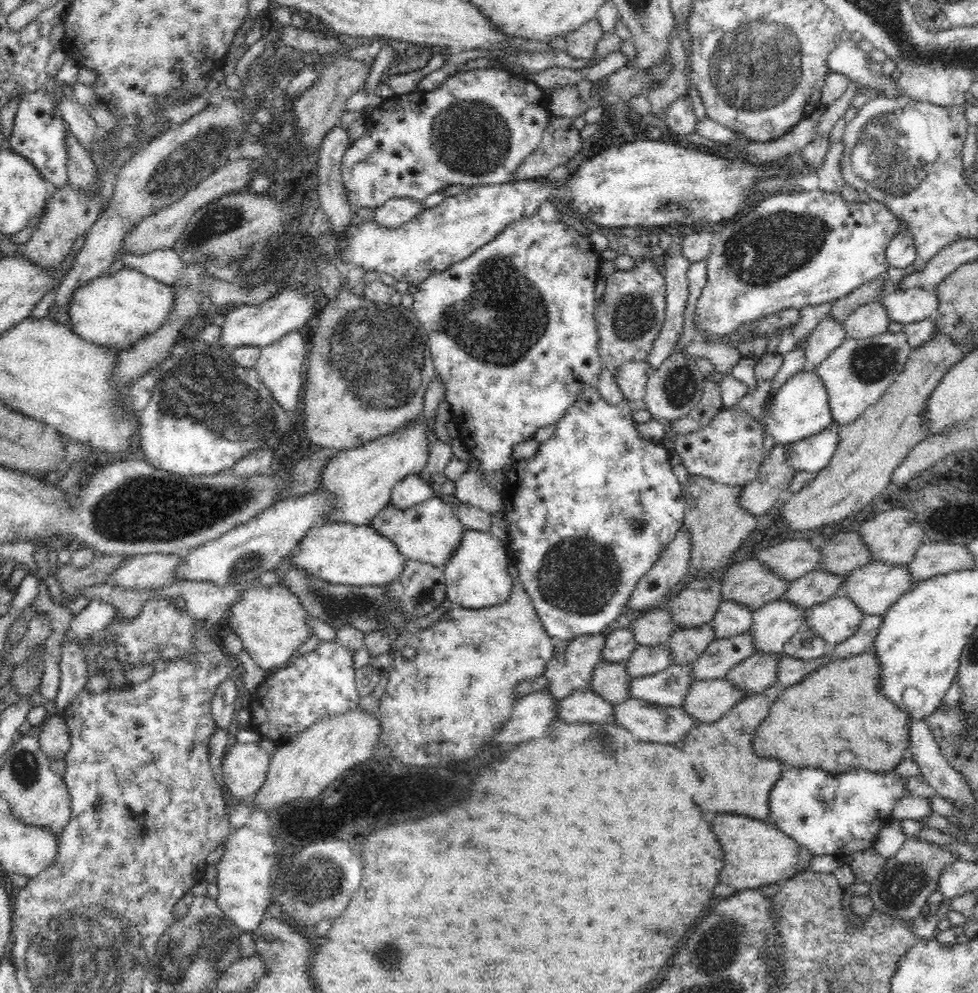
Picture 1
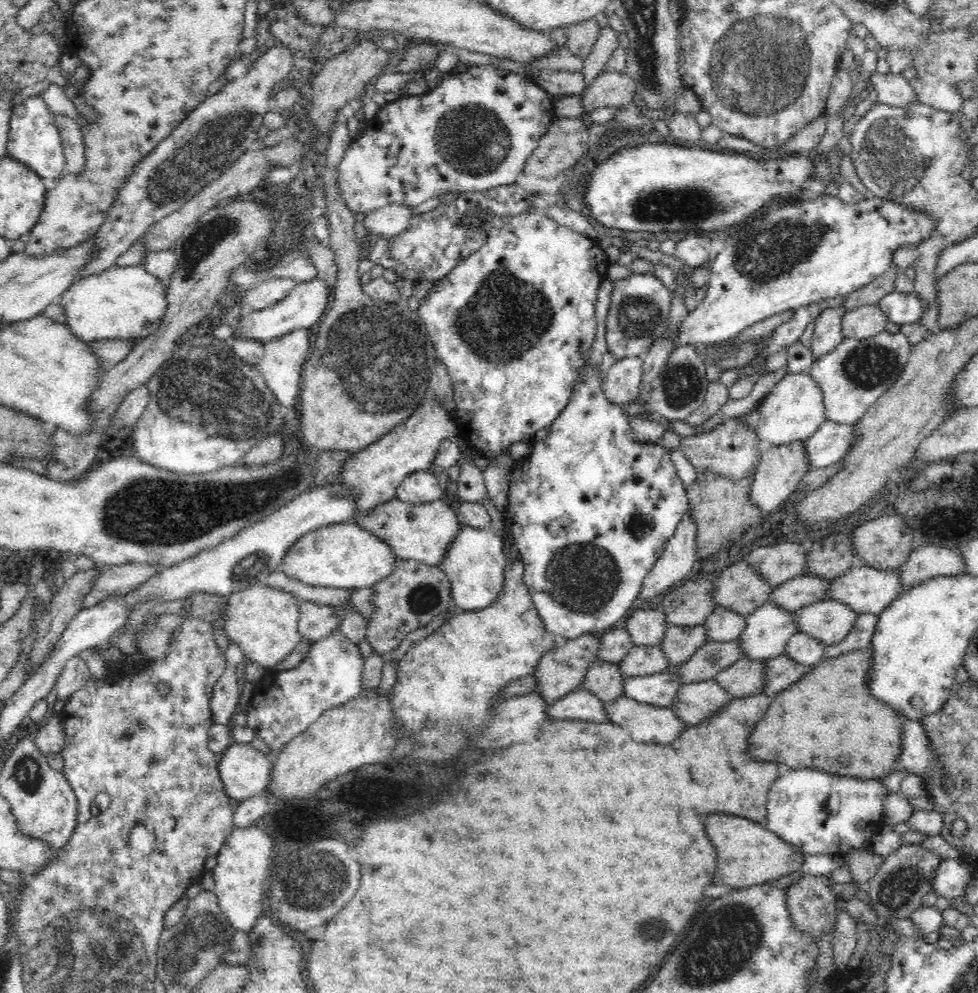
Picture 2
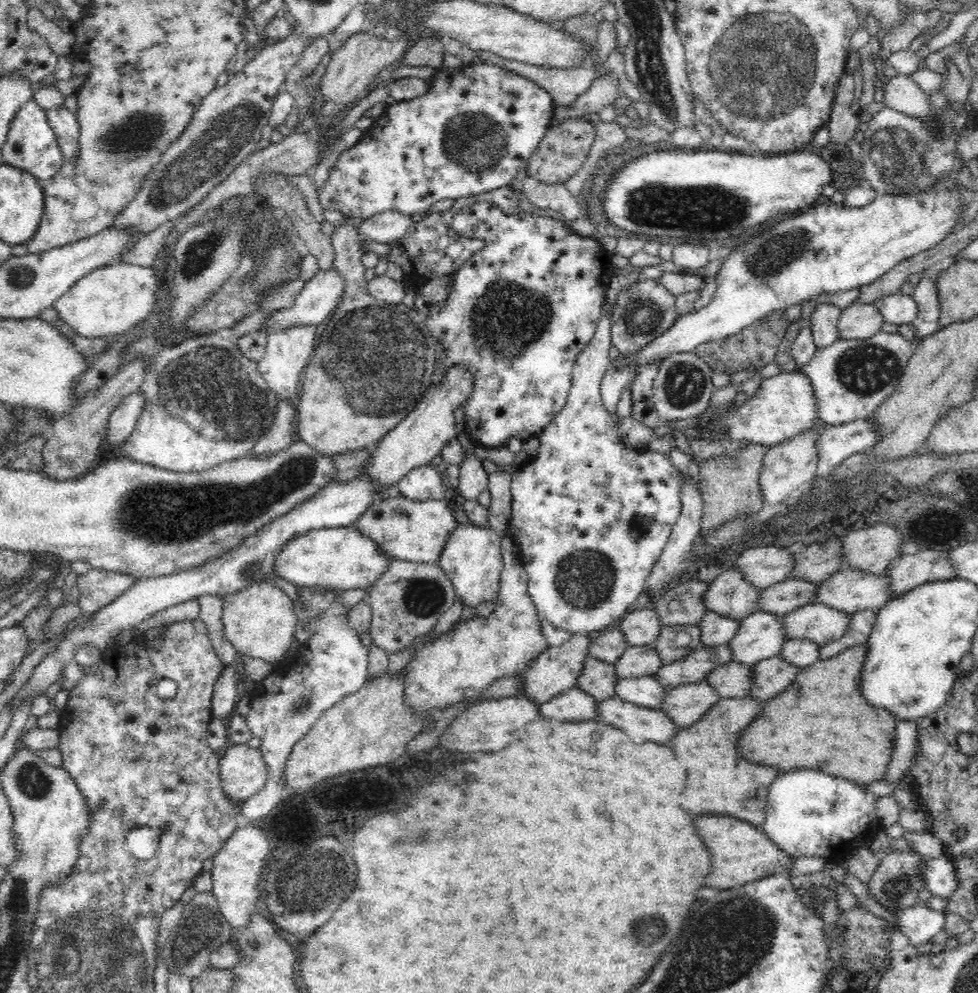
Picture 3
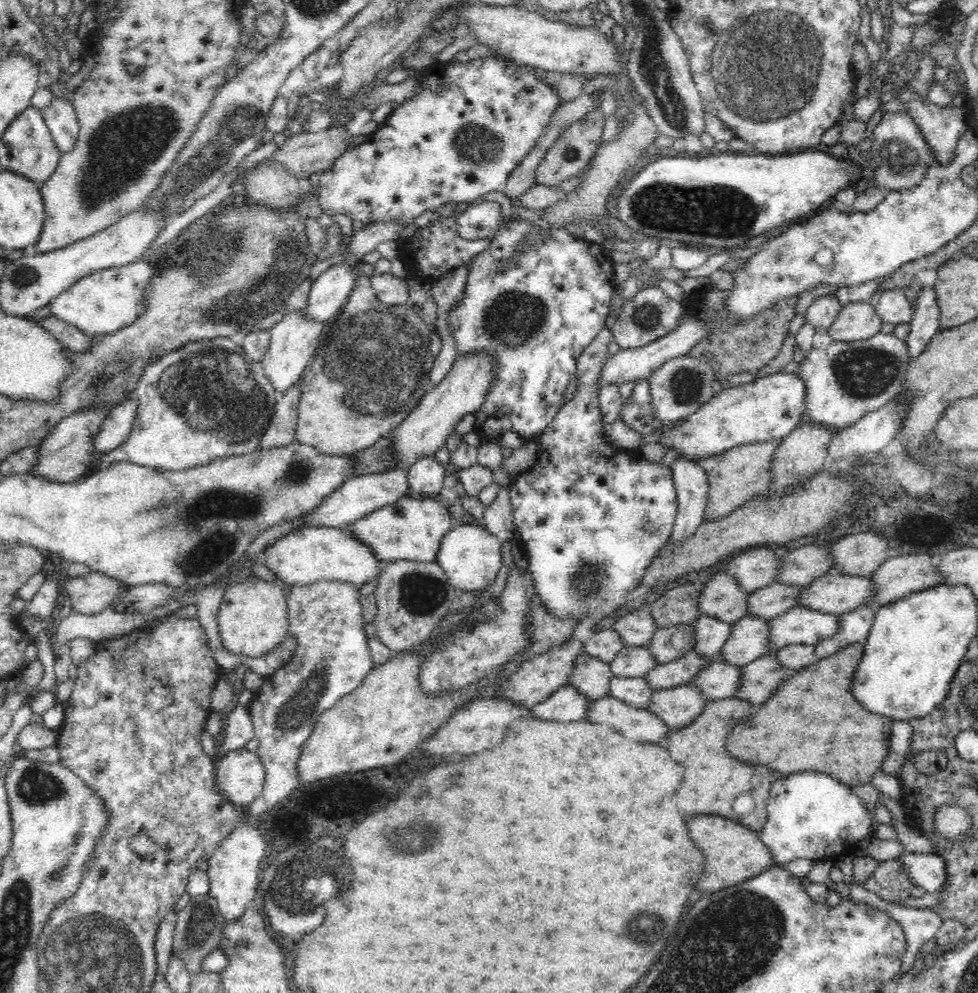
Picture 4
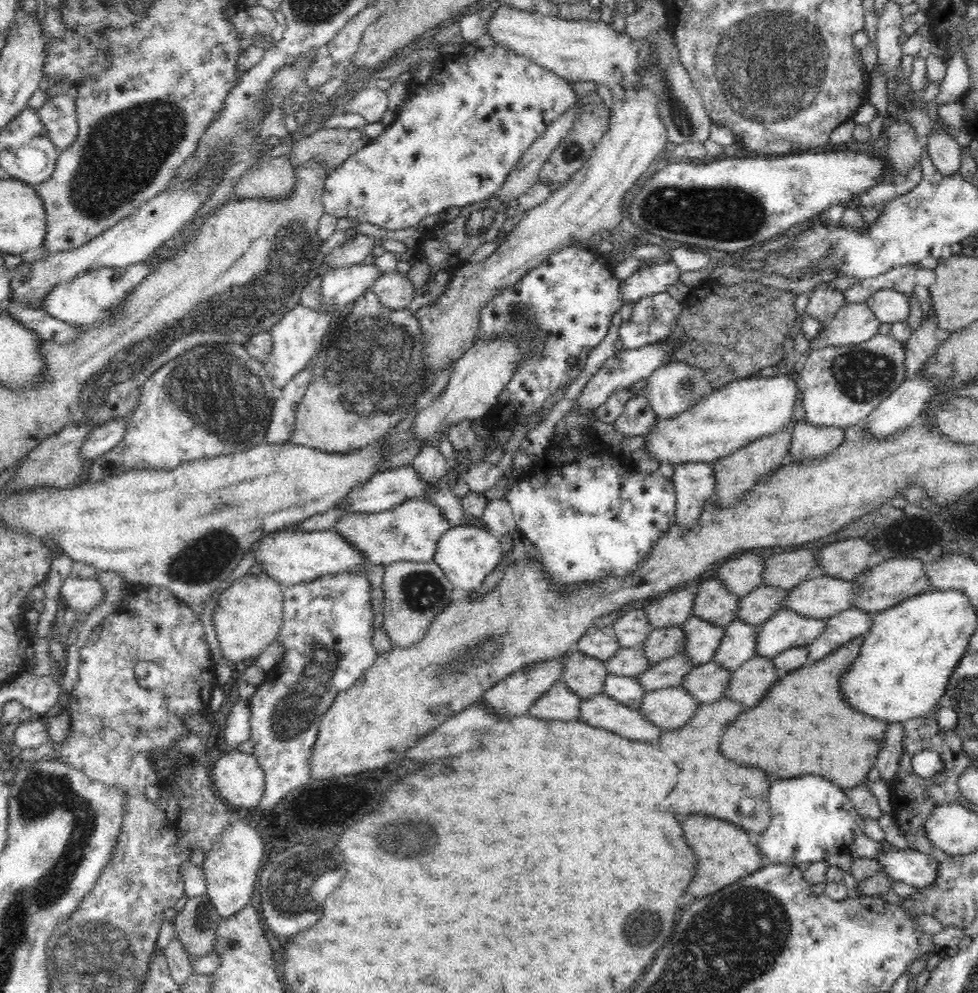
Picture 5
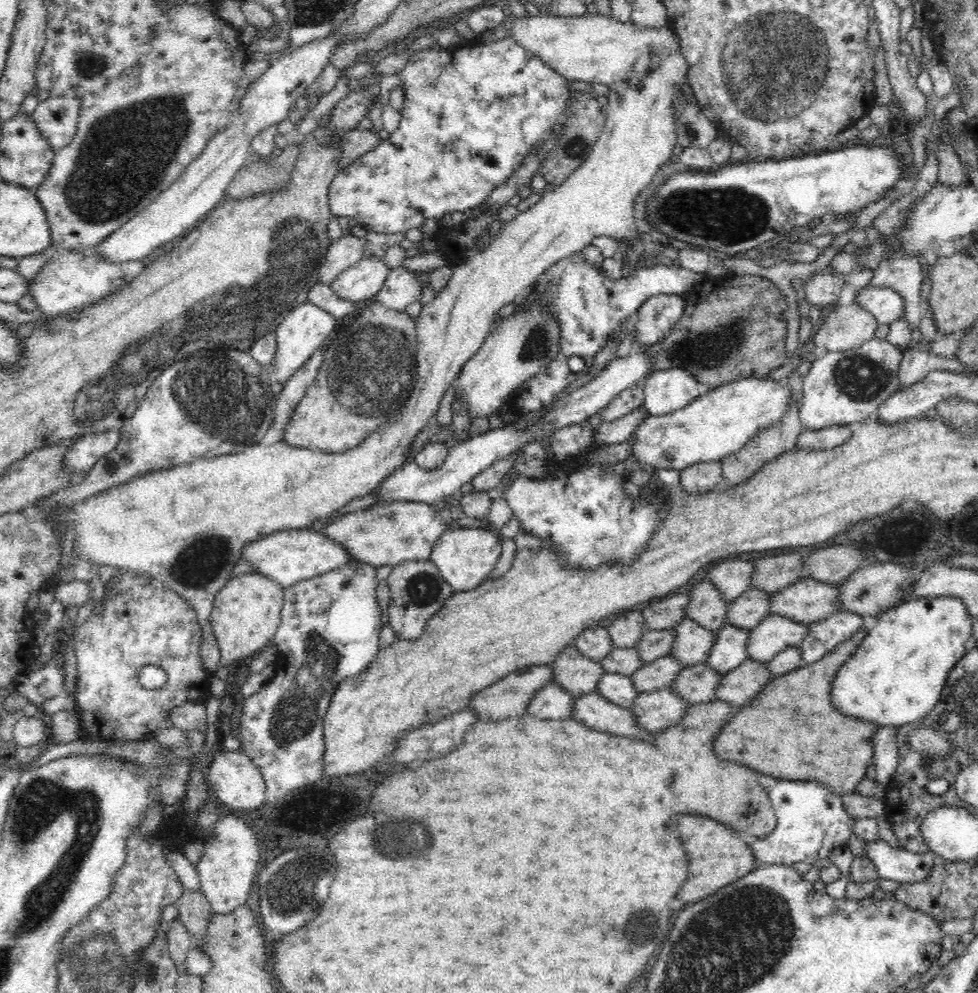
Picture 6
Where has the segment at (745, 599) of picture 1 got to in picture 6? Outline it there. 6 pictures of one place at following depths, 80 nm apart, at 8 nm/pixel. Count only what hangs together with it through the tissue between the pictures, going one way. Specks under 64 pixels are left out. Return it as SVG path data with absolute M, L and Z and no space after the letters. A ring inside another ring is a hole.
M707 578L691 588L690 602L686 606L685 616L717 633L726 624L730 602L722 598L718 588L715 588Z

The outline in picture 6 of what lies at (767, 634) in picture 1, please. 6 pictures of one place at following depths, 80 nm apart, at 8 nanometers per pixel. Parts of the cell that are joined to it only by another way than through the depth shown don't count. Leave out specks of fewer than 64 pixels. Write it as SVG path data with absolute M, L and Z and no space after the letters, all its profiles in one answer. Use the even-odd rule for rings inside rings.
M726 623L715 634L708 665L720 674L726 674L749 659L746 644L749 630Z

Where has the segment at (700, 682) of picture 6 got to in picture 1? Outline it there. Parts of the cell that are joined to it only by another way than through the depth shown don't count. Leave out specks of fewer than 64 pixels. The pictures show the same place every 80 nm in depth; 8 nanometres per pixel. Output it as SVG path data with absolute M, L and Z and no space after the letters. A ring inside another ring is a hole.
M757 652L738 666L734 666L725 678L738 689L742 689L745 696L762 694L776 682L776 670L782 658L781 654Z

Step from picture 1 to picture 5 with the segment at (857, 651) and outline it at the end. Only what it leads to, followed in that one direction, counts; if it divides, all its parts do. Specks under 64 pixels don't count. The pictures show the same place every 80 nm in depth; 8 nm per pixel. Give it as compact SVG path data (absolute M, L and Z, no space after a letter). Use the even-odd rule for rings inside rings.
M854 606L839 612L827 621L828 628L808 644L809 664L829 656L841 648L842 644L867 634L873 625L872 614Z

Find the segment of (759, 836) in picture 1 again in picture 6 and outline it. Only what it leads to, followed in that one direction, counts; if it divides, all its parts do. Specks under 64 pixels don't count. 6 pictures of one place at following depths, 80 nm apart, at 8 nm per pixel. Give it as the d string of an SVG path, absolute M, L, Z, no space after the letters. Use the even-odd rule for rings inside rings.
M682 816L678 820L678 832L690 856L688 882L682 886L682 892L678 894L678 898L684 902L698 902L714 894L719 888L746 876L756 867L748 838L744 835L741 837L736 831L730 831L728 826L710 817Z

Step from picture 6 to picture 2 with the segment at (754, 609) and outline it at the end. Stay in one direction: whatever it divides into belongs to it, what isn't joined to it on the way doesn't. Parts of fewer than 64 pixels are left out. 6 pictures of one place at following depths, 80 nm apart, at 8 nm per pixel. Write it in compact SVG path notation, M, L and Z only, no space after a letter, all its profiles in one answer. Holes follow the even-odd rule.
M805 574L779 585L768 601L772 601L796 615L802 608L828 599L830 588L830 580Z

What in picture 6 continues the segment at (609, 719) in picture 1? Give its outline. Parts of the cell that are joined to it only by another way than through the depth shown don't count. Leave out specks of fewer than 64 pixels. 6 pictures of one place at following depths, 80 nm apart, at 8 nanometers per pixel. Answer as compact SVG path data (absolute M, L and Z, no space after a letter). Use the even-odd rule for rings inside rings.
M553 680L536 692L527 713L542 720L564 720L572 717L574 702L575 698Z

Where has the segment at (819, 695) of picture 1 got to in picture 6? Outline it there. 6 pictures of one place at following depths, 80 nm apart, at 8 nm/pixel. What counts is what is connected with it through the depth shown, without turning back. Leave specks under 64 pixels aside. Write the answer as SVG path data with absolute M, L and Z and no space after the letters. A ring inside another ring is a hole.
M863 618L864 628L860 629L850 640L842 642L833 652L821 660L801 668L791 670L780 677L774 677L758 694L752 704L744 706L726 728L720 730L714 750L722 760L734 760L762 774L784 780L812 780L828 785L840 796L850 794L865 777L866 771L873 762L873 740L878 726L850 718L838 712L832 704L832 682L842 664L846 663L857 651L858 646L867 635L867 630L876 624L875 618Z

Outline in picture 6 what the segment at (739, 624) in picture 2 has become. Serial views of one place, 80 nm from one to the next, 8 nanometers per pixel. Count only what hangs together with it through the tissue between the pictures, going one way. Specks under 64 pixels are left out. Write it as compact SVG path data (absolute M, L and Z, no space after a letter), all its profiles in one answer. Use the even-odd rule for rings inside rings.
M685 616L674 628L676 640L670 656L674 656L684 667L704 664L708 661L714 644L715 634L712 629L696 623Z

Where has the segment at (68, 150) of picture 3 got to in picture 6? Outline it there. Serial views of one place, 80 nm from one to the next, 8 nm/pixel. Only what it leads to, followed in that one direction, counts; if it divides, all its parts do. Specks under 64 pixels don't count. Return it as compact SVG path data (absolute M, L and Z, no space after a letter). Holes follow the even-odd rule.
M60 96L39 102L36 110L32 112L38 131L44 135L55 153L73 141L81 110L80 99L70 100Z

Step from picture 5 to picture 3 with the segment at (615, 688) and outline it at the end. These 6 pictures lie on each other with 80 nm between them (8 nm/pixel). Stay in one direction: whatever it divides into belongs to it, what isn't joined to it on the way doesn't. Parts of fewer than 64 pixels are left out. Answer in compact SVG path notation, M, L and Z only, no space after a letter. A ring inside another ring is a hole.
M654 675L648 676L639 676L639 677L632 677L632 678L619 678L618 682L616 682L616 696L624 699L626 702L632 702L638 706L651 708L651 709L662 709L662 702L664 702L664 696L666 696L666 692L668 689L666 688Z

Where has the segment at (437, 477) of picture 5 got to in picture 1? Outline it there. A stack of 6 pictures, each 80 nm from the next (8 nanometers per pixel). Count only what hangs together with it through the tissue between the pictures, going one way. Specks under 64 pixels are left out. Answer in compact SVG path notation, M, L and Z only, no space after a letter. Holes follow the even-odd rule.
M419 474L408 475L393 486L388 506L408 509L436 496L434 493L437 492L434 492Z

